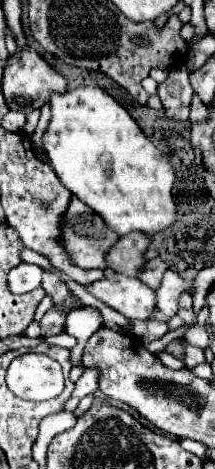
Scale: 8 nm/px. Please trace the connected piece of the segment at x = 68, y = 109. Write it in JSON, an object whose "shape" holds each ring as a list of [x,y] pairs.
{"shape":[[[79,87],[67,91],[65,95],[53,95],[49,103],[53,117],[41,137],[43,151],[49,155],[51,167],[61,183],[87,207],[101,215],[109,229],[113,229],[117,235],[141,231],[153,237],[155,233],[169,229],[177,221],[177,203],[173,197],[175,171],[169,159],[143,135],[139,125],[111,95],[107,95],[99,87]]]}

